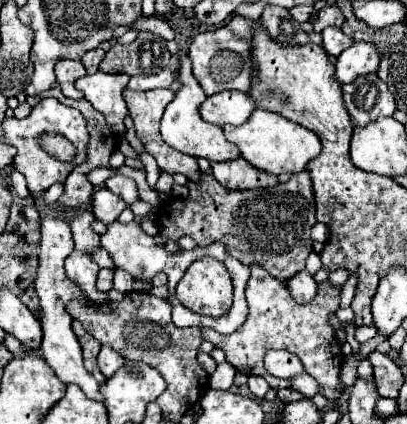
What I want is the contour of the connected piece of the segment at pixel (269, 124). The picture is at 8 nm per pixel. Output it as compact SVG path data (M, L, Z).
M264 108L254 110L254 114L248 118L242 126L224 126L224 136L238 146L242 158L246 158L254 168L264 170L268 174L298 174L306 168L306 164L320 152L322 144L320 138L314 136L312 130L294 124L280 114L268 112Z

